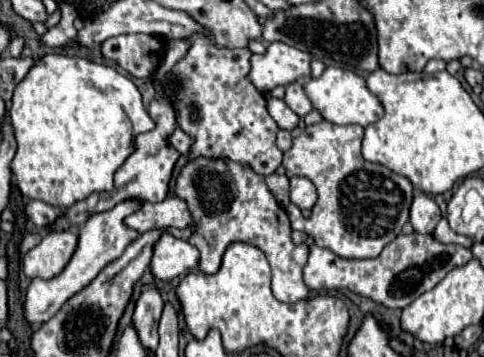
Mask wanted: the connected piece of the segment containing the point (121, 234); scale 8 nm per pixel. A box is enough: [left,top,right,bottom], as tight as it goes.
[23,201,141,329]

